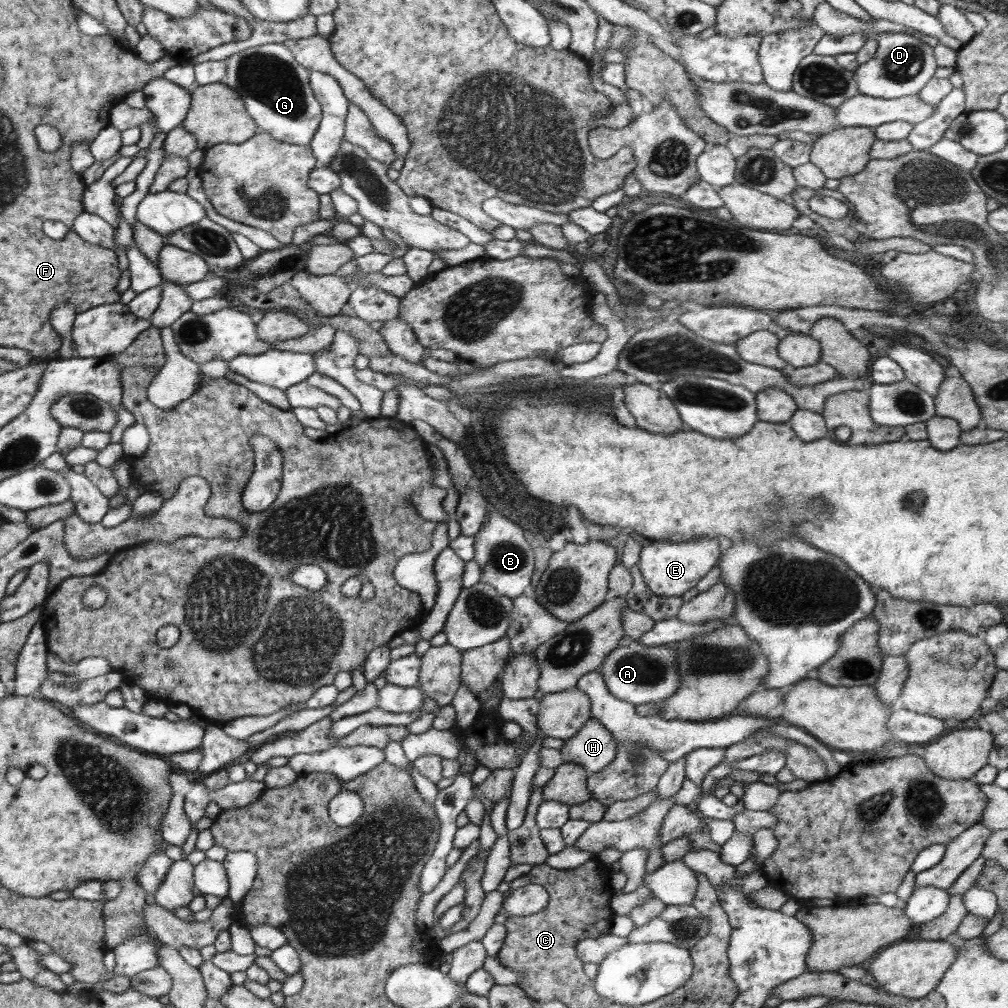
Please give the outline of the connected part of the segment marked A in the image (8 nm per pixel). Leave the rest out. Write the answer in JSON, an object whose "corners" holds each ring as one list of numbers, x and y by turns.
{"corners":[[641,642,618,645,606,655,599,668,602,678,612,696,633,705,648,702,660,703,674,694,680,685,678,652,673,645,644,646]]}

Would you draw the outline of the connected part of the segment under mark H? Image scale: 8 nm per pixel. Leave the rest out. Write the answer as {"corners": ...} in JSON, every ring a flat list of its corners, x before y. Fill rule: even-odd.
{"corners":[[590,718,572,738,564,741,560,754,564,763,584,768,588,774,604,771,616,759,618,745,614,736]]}

